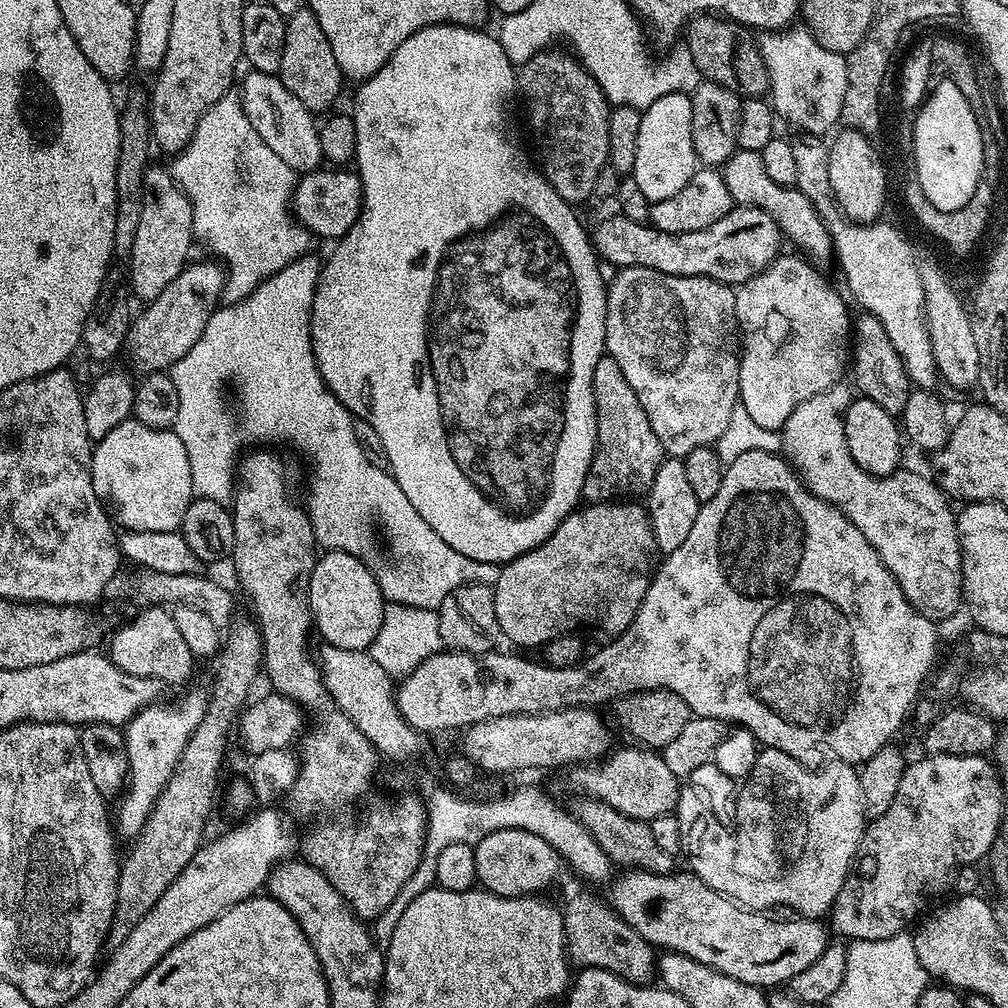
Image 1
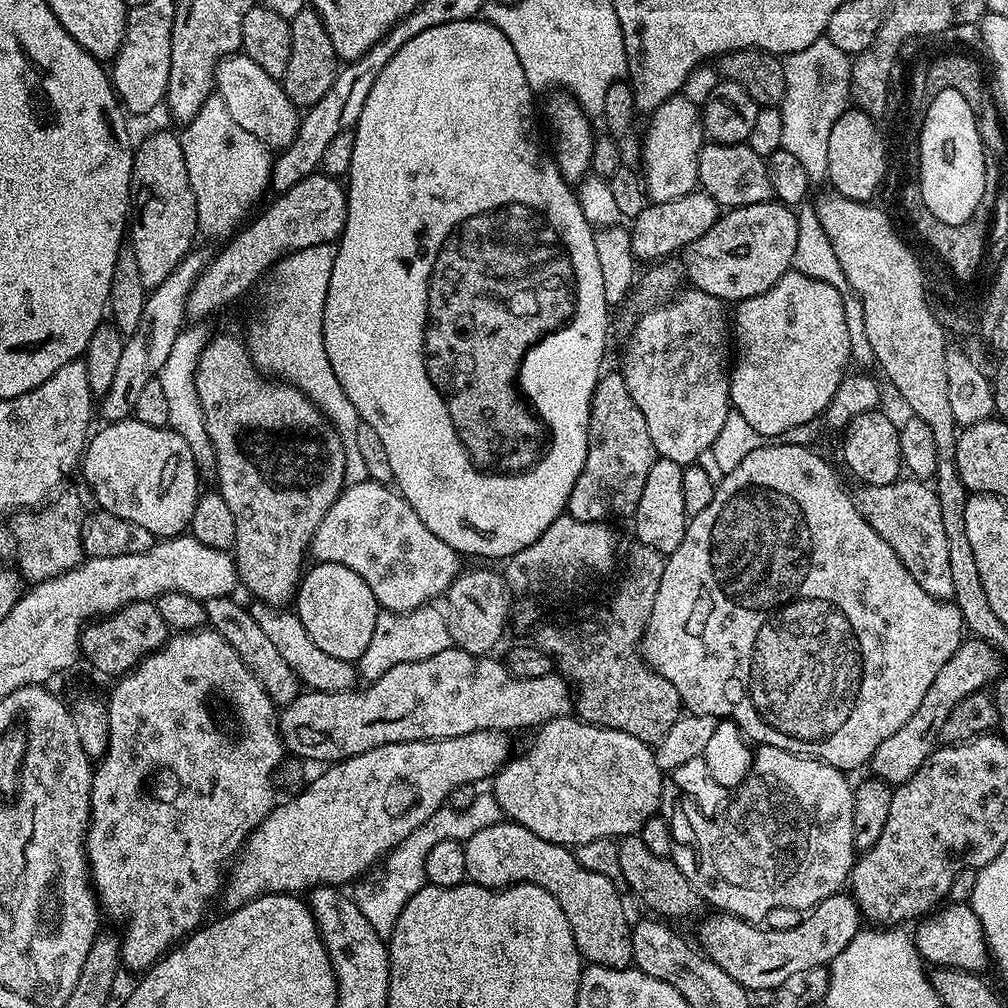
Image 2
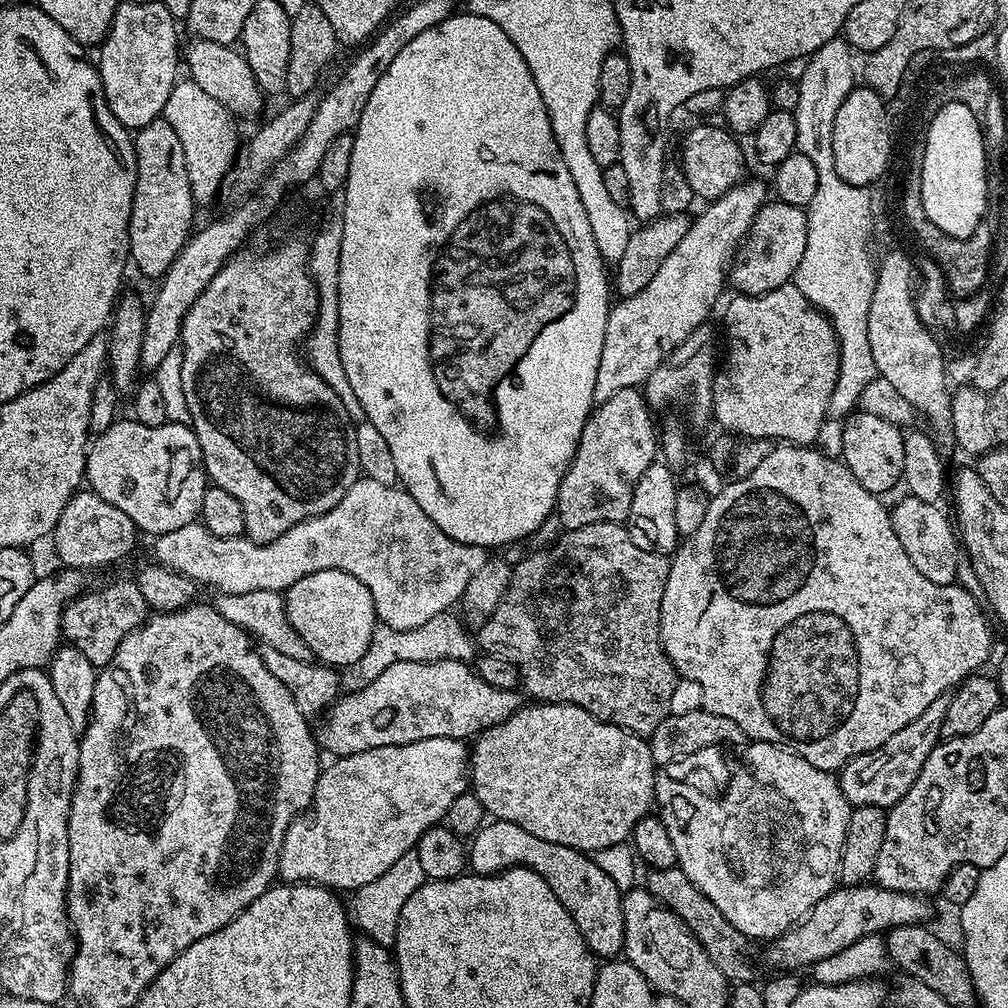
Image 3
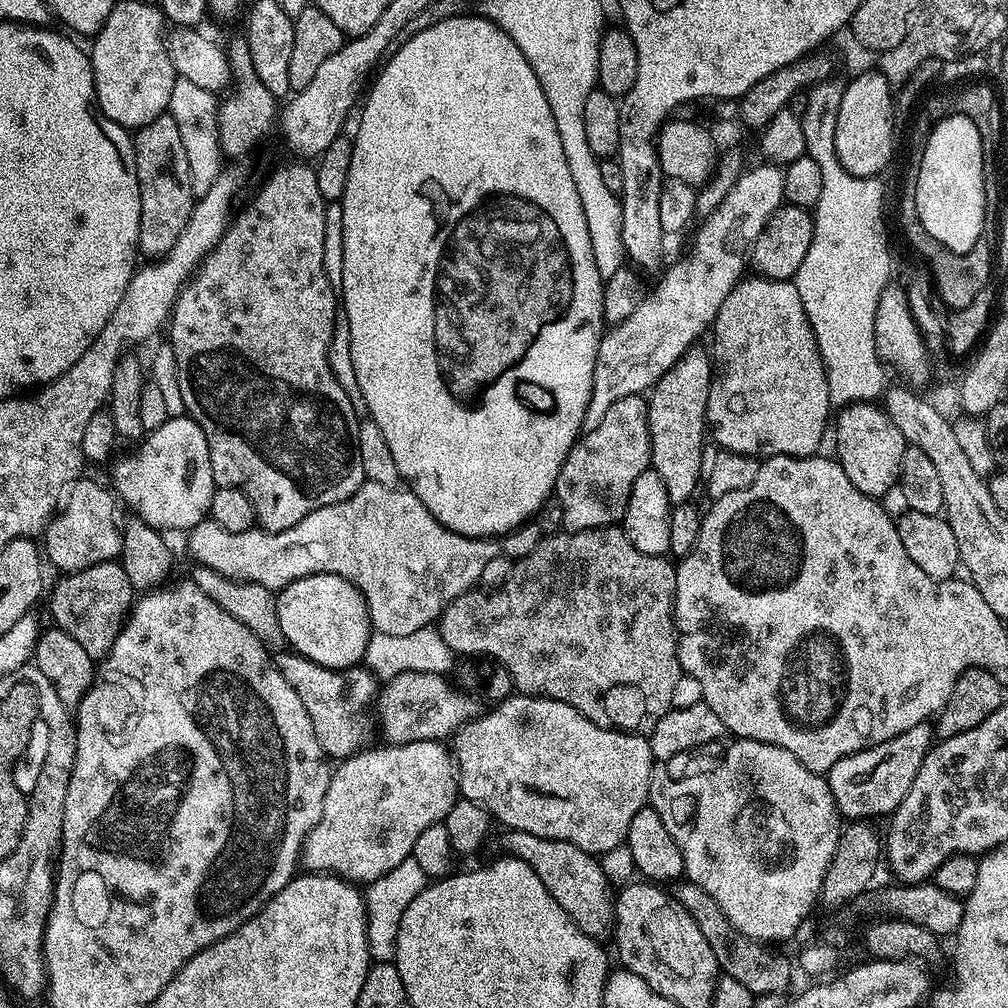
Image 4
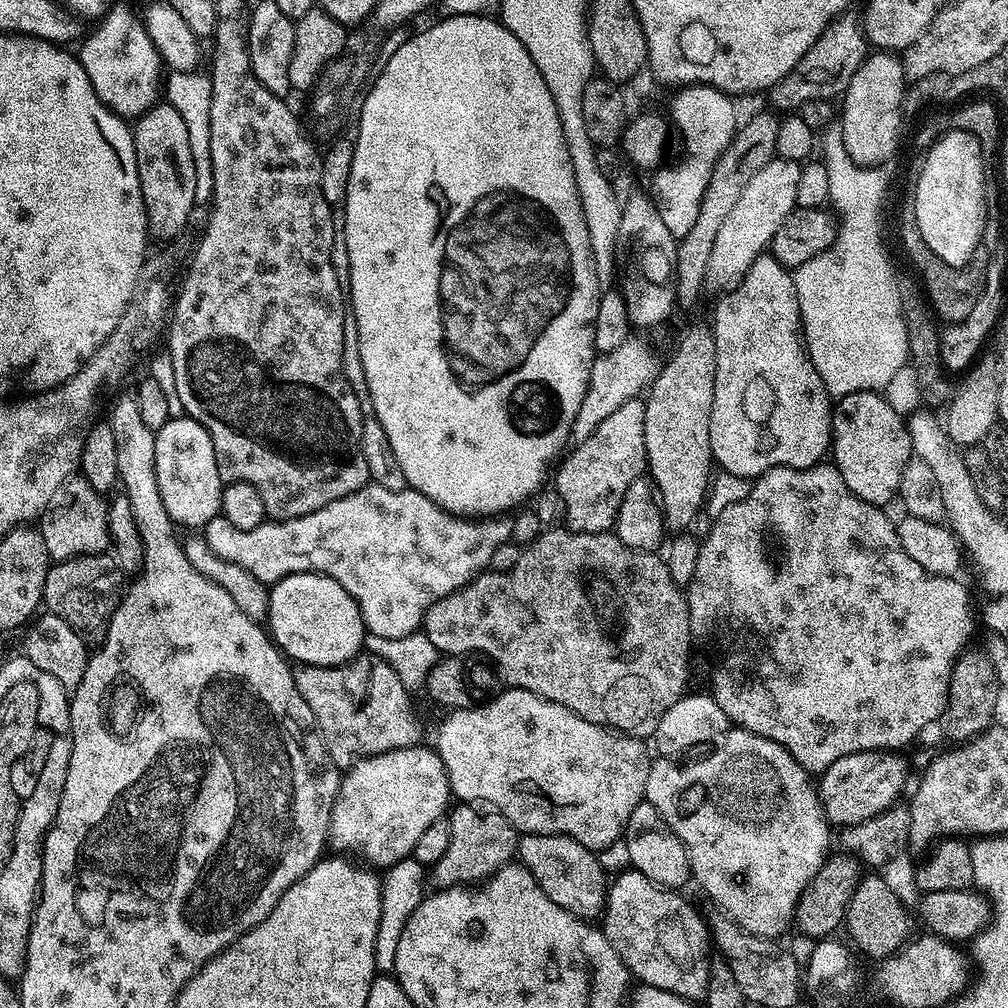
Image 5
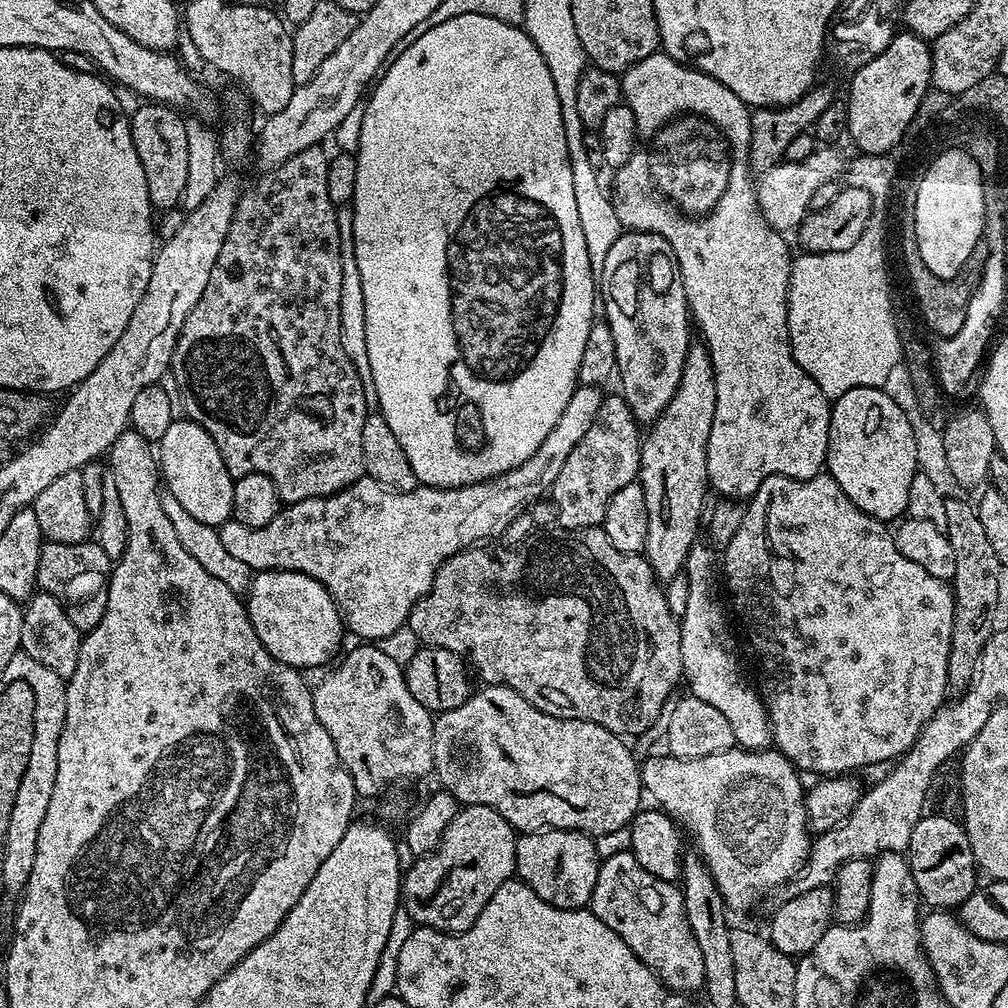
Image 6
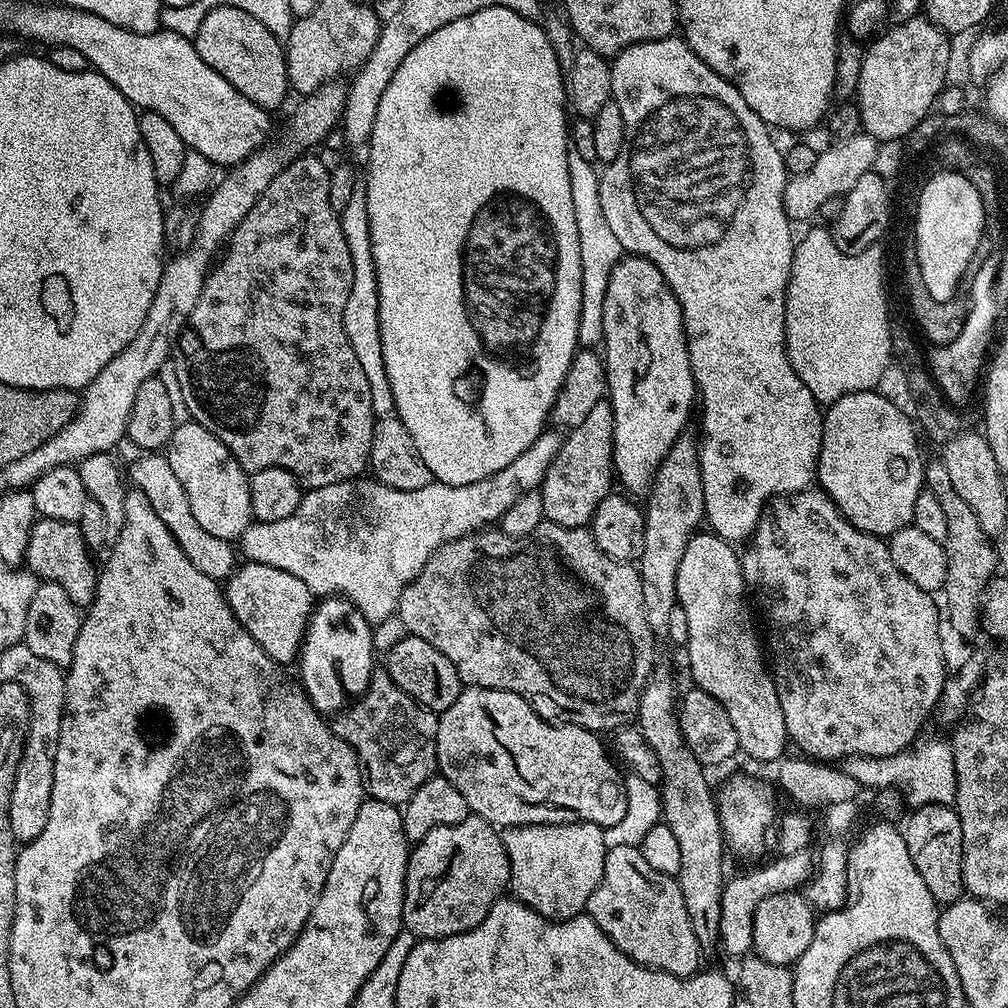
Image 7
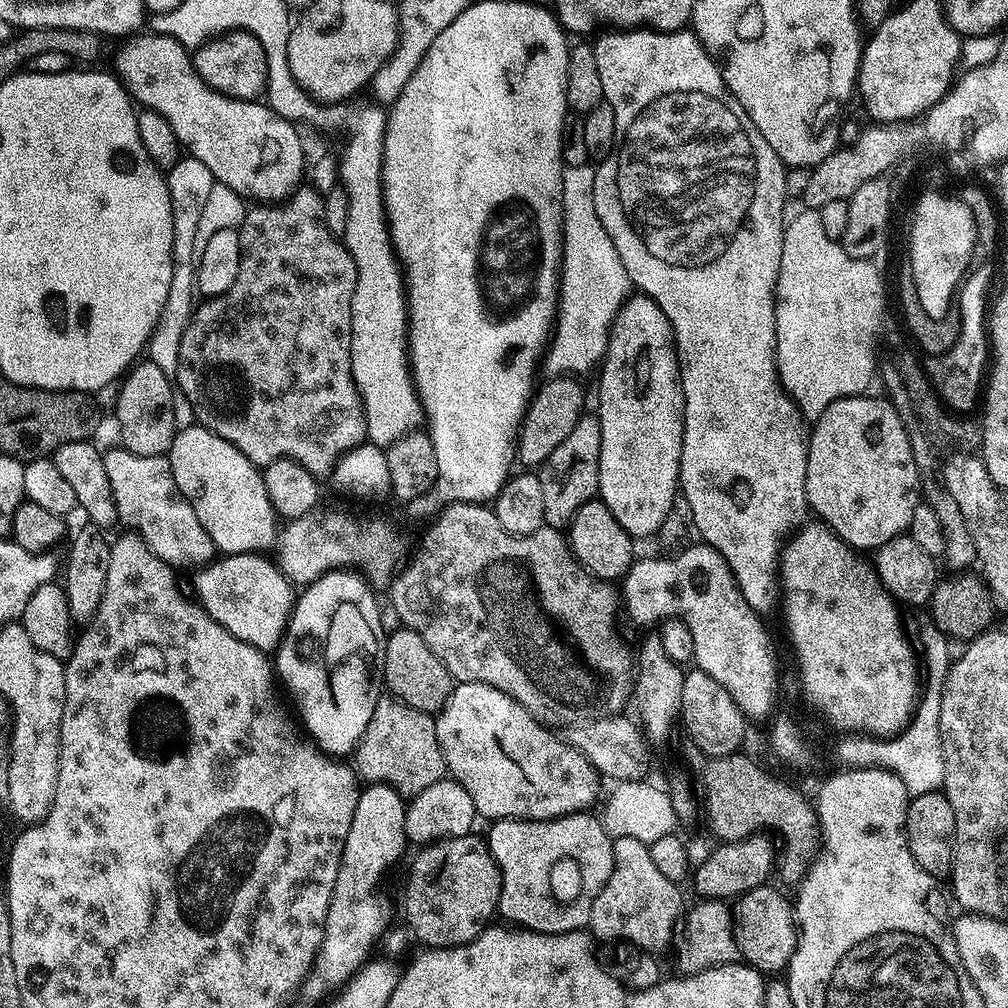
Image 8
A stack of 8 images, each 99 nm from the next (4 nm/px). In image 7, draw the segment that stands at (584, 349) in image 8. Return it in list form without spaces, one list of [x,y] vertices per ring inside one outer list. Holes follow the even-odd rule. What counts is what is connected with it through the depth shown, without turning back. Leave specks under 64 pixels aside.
[[[569,151],[568,169],[570,170],[570,194],[574,198],[574,218],[578,222],[578,242],[582,258],[582,310],[578,334],[580,344],[596,346],[603,341],[602,306],[608,279],[612,267],[621,260],[622,249],[618,238],[610,231],[606,222],[606,214],[602,214],[602,198],[600,197],[600,177],[595,163],[586,162],[576,152]]]

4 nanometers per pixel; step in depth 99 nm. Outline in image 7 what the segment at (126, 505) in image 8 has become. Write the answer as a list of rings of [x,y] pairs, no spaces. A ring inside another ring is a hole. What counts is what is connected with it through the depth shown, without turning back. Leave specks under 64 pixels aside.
[[[144,454],[139,458],[141,460],[136,460],[132,464],[131,483],[133,480],[136,483],[133,485],[138,491],[146,494],[150,506],[154,508],[154,514],[158,514],[158,518],[162,518],[170,534],[174,534],[178,546],[182,548],[182,554],[186,554],[186,558],[190,558],[190,562],[194,562],[194,566],[198,566],[198,570],[202,570],[202,574],[206,574],[211,580],[227,581],[238,567],[238,556],[233,545],[222,538],[214,538],[214,534],[206,534],[206,530],[202,530],[202,525],[195,520],[194,514],[190,514],[186,490],[182,490],[182,482],[178,482],[167,455]]]

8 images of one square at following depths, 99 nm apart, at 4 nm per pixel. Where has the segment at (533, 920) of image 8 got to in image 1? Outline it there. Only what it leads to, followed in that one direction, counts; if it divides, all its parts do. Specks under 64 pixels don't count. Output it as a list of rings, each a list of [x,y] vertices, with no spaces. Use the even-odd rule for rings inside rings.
[[[511,828],[510,830],[494,830],[494,834],[486,834],[486,838],[482,838],[474,845],[474,868],[479,887],[483,891],[493,892],[495,896],[523,896],[525,894],[540,894],[543,893],[543,888],[550,887],[560,876],[559,868],[562,868],[562,861],[560,855],[554,850],[554,846],[550,846],[550,842],[546,842],[546,838],[538,838],[538,834],[530,834],[530,830]],[[568,874],[568,877],[560,884],[560,896],[564,899],[562,903],[562,915],[564,918],[564,943],[568,959],[577,969],[582,968],[601,968],[610,970],[615,976],[621,976],[632,984],[647,985],[648,980],[657,975],[658,956],[652,945],[647,944],[629,924],[608,903],[607,899],[595,896],[588,888],[589,885],[583,879],[575,875]]]

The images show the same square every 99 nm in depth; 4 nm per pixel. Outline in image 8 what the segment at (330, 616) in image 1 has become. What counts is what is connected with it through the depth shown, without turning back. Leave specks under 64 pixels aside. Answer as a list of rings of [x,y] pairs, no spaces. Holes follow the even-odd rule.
[[[233,552],[213,559],[211,564],[195,573],[194,596],[198,603],[208,611],[210,618],[214,618],[214,622],[218,622],[226,630],[230,630],[234,638],[254,646],[262,653],[272,654],[279,648],[280,641],[284,638],[284,631],[288,629],[288,620],[292,617],[294,585],[280,573],[275,563],[269,557],[267,560],[266,557],[267,555],[254,552]]]

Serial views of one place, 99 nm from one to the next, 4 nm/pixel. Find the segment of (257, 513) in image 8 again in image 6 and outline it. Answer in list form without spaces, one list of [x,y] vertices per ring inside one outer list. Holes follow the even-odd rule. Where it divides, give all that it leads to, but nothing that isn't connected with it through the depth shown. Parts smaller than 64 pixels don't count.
[[[173,420],[170,430],[158,442],[158,468],[162,473],[162,484],[169,495],[178,498],[182,507],[198,522],[219,529],[221,524],[232,519],[234,506],[234,478],[222,462],[222,454],[202,426],[193,420]]]

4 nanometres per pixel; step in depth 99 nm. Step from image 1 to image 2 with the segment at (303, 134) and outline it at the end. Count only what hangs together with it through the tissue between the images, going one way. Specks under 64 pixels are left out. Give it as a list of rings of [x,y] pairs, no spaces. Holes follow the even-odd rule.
[[[237,54],[221,60],[216,68],[215,95],[226,102],[230,118],[242,126],[254,138],[261,140],[269,150],[283,150],[294,142],[298,109],[290,102],[283,83],[277,77],[266,74],[250,54]]]

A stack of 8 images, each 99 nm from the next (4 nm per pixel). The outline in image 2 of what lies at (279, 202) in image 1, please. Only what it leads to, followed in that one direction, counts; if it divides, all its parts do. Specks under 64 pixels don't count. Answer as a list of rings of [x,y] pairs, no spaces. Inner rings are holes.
[[[215,94],[202,102],[202,108],[191,122],[183,125],[179,138],[198,210],[197,229],[203,235],[205,232],[208,236],[227,237],[259,202],[260,195],[269,191],[273,153],[261,140],[254,138],[254,134],[242,130],[242,126],[230,118],[226,102]]]

